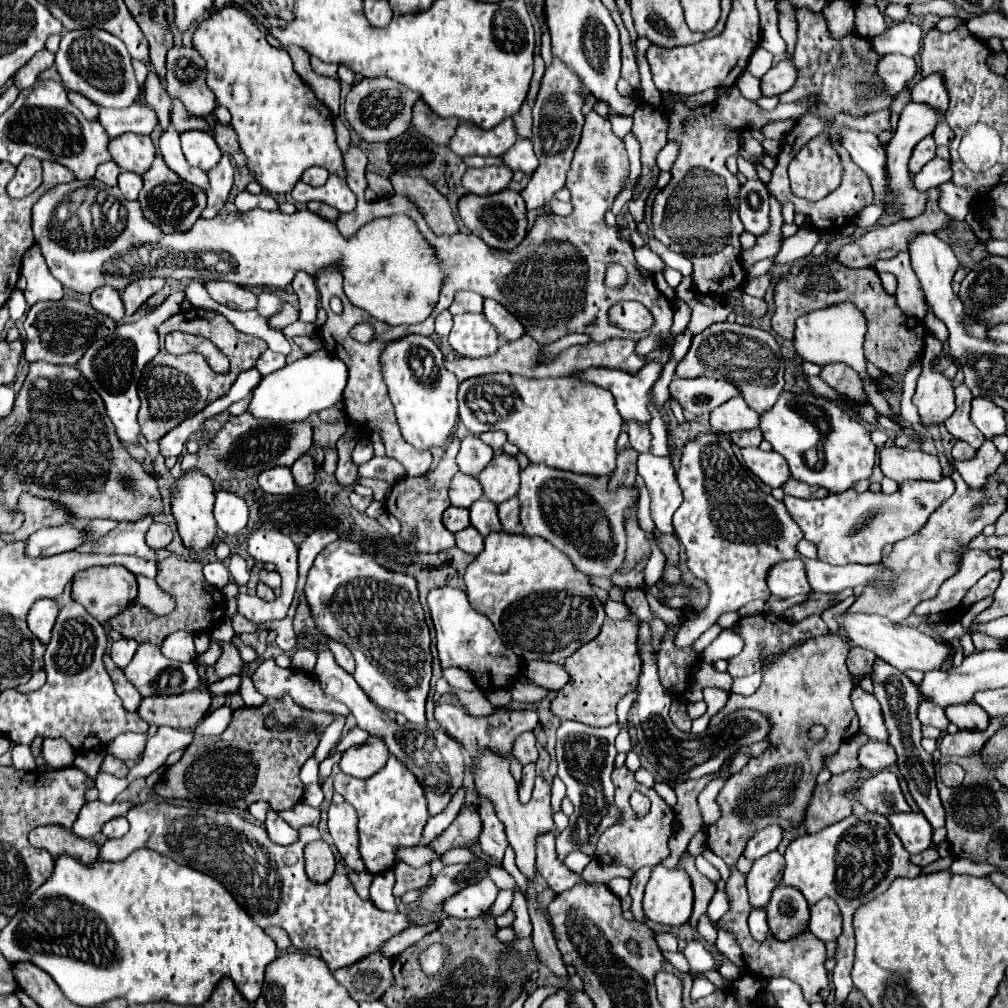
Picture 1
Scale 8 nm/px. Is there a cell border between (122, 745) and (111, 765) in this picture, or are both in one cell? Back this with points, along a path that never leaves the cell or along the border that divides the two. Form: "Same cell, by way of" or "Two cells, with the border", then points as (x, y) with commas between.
Two cells, with the border (108, 754), (114, 755), (114, 757), (117, 757), (118, 759), (121, 759), (122, 761), (125, 761), (129, 764)

